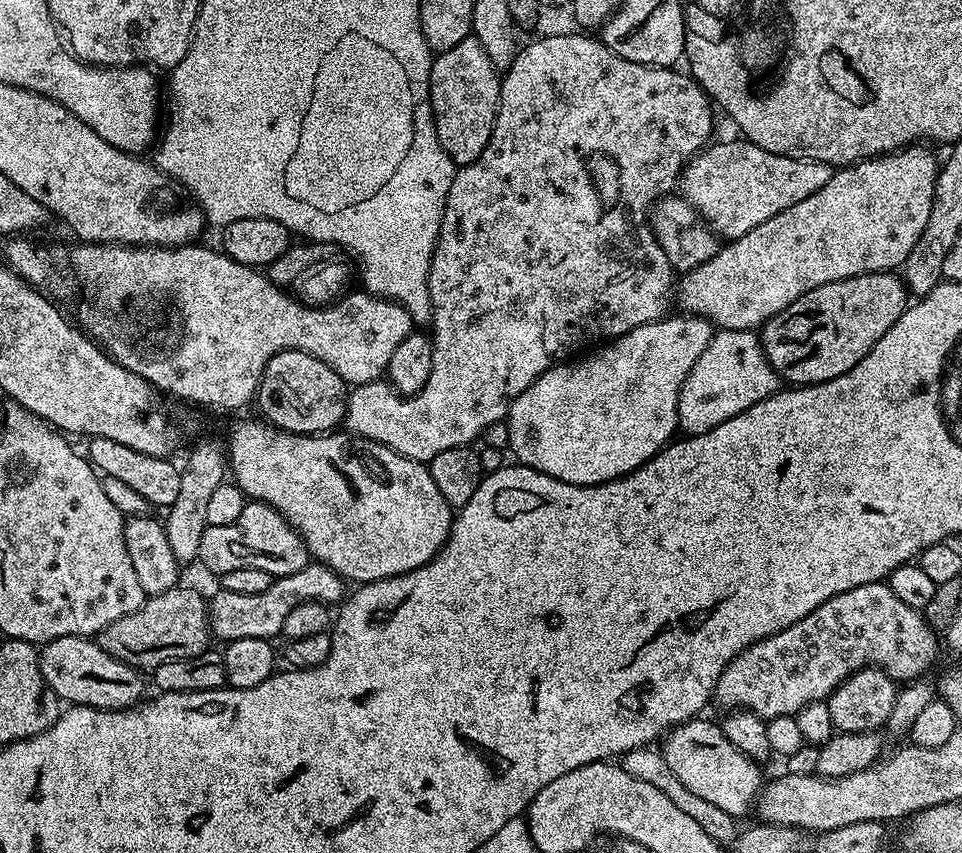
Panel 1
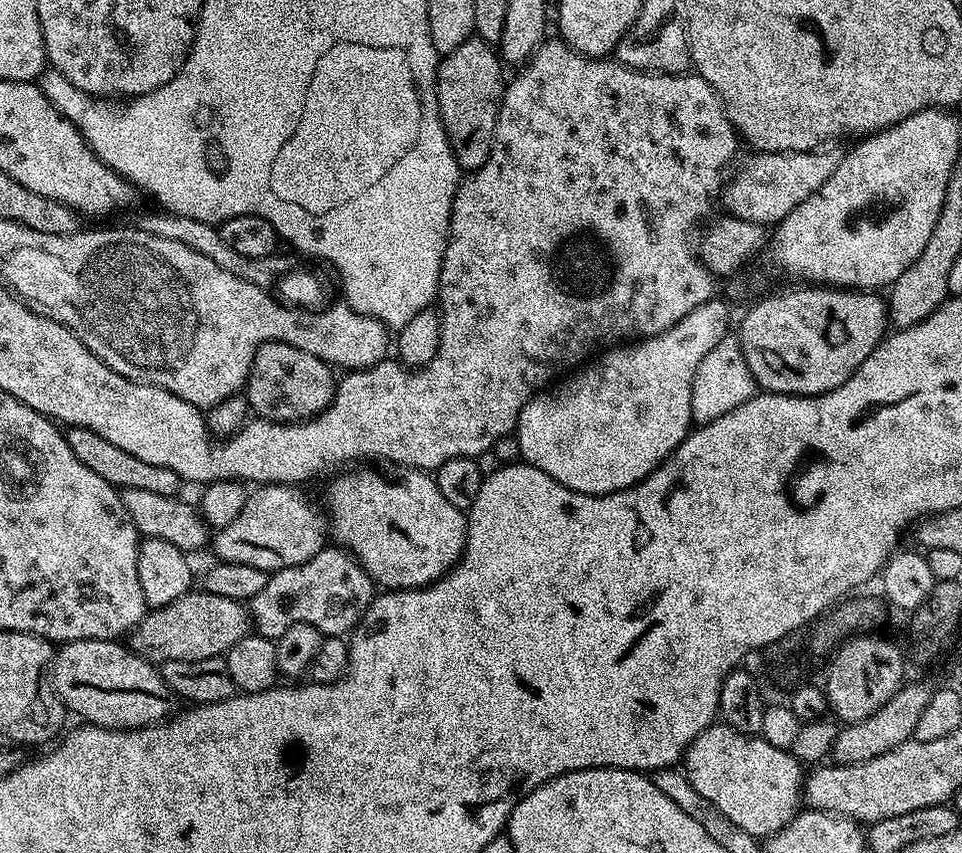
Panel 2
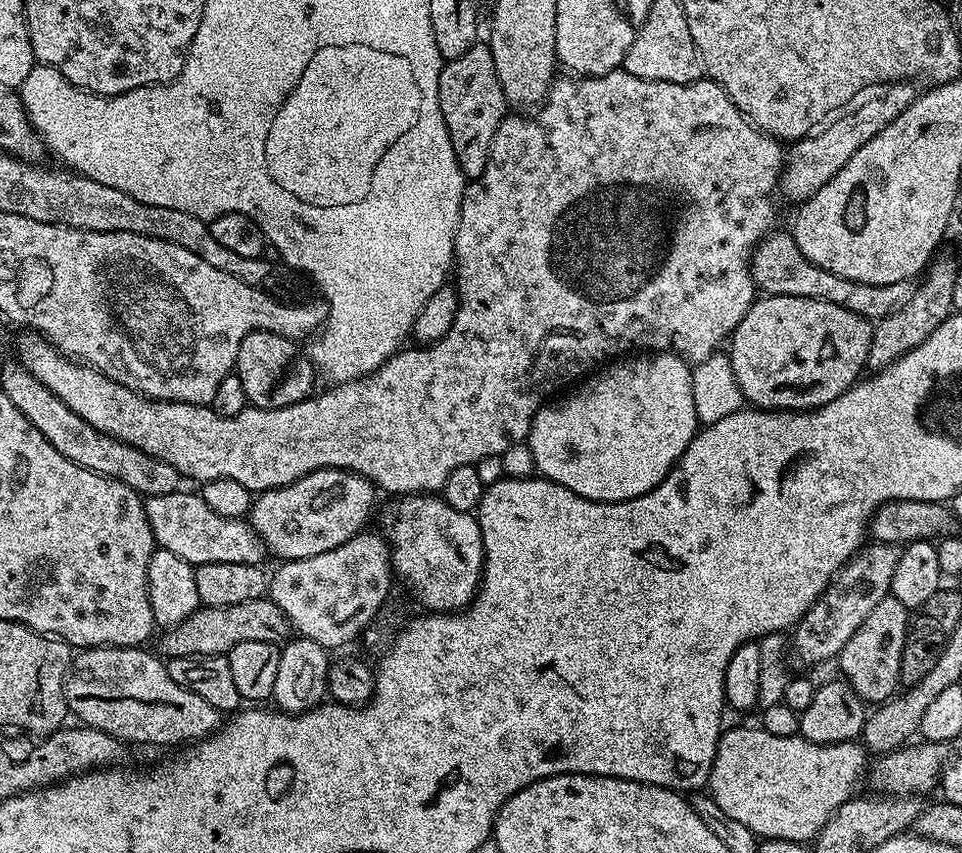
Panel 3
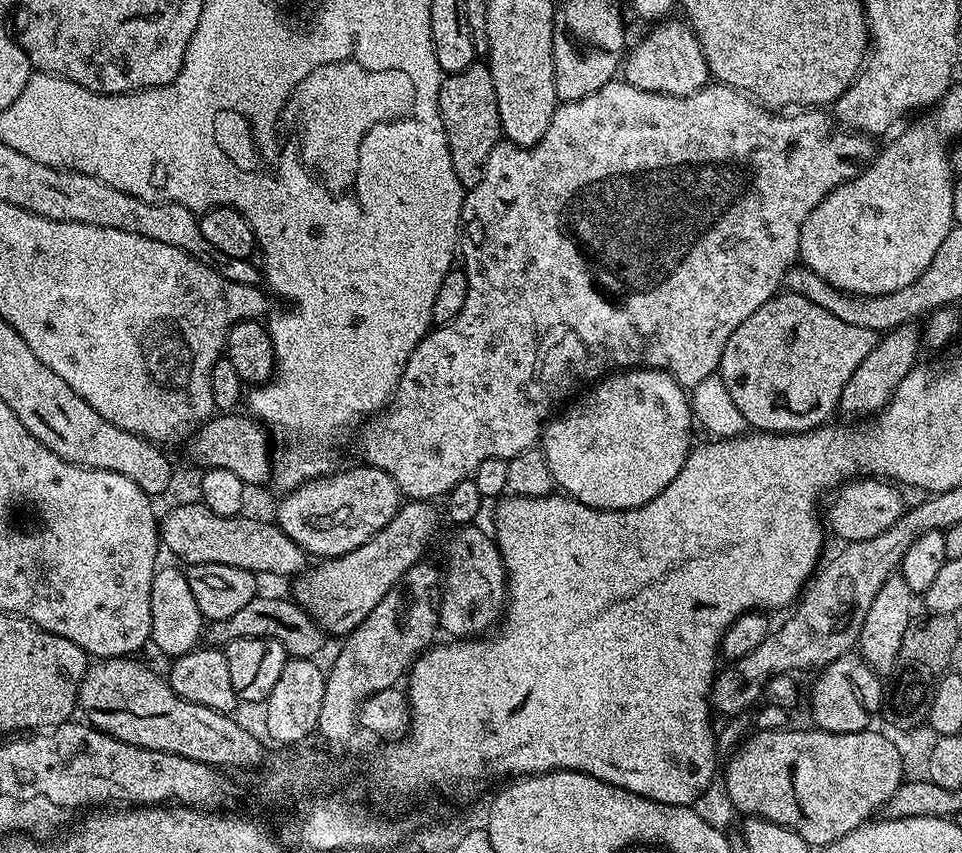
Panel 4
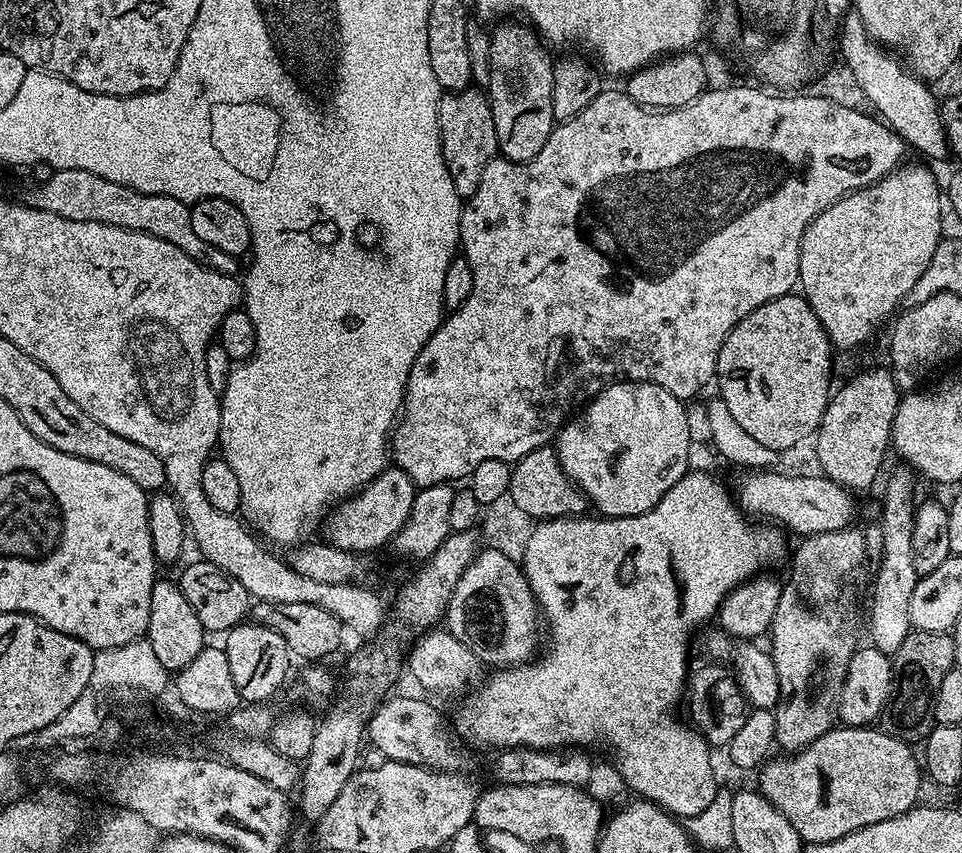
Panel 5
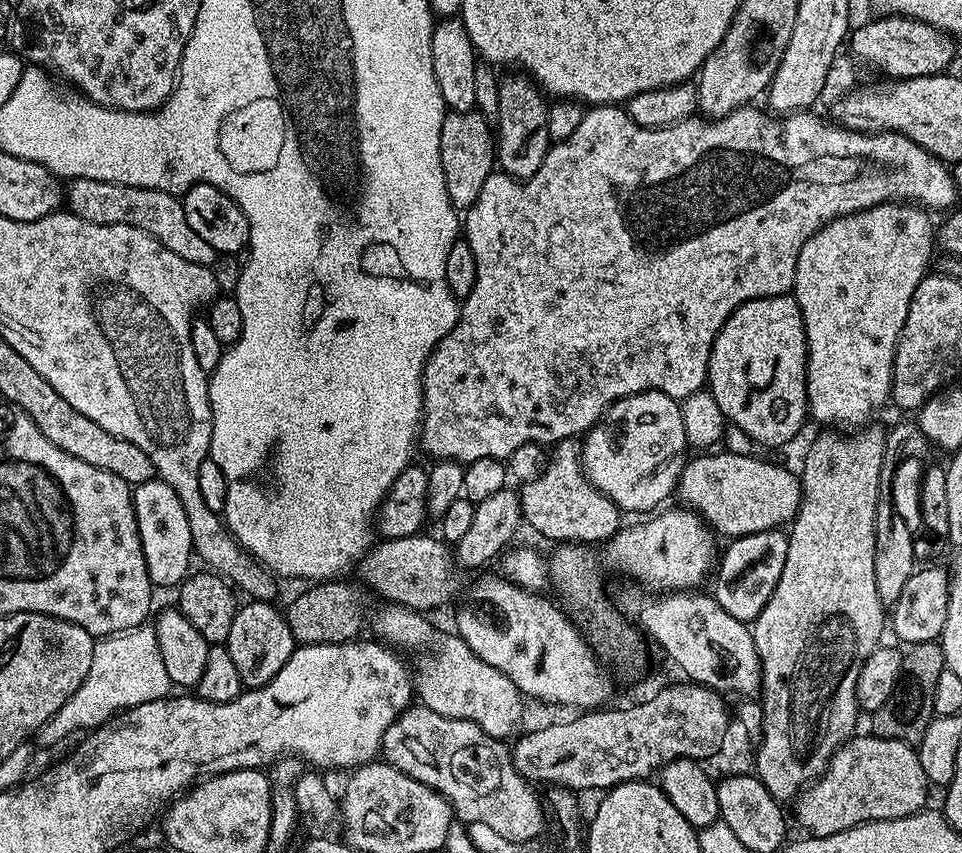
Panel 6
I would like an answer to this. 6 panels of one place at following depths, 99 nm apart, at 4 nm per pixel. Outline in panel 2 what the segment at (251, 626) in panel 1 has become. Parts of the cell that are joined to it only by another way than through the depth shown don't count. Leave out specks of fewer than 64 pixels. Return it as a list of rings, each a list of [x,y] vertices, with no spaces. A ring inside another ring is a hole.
[[[326,546],[302,566],[271,573],[266,586],[250,602],[250,620],[259,635],[269,638],[280,637],[295,623],[308,623],[323,637],[347,637],[363,618],[373,595],[374,581],[360,561],[343,547]]]

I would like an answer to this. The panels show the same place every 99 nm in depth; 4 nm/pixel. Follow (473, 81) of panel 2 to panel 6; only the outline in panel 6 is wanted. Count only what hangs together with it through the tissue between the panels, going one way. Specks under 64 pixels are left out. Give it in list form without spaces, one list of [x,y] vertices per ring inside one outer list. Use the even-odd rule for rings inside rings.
[[[480,111],[448,112],[442,122],[440,135],[440,157],[442,174],[446,178],[446,194],[457,210],[467,210],[478,202],[486,178],[494,171],[496,158],[496,137],[490,120]]]

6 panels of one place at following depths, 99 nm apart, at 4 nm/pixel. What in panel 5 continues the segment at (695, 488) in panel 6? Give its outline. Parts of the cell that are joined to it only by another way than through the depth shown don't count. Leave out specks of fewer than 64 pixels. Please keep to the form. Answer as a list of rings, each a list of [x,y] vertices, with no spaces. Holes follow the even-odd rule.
[[[752,470],[745,475],[748,477],[741,482],[740,496],[738,495],[741,512],[749,517],[775,522],[785,529],[800,532],[801,537],[842,530],[855,521],[852,519],[856,516],[856,504],[852,501],[853,493],[849,489],[835,484],[823,474],[787,476],[780,471]]]

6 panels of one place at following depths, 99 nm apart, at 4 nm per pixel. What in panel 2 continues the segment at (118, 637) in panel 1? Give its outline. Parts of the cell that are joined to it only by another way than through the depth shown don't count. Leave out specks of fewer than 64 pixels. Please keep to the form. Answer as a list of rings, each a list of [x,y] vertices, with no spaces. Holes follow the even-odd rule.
[[[190,590],[186,594],[182,594],[182,598],[174,598],[174,602],[170,602],[166,606],[145,612],[142,622],[138,622],[138,626],[132,629],[127,637],[126,644],[142,659],[159,666],[175,660],[198,662],[202,658],[224,656],[230,650],[230,646],[234,646],[234,642],[249,635],[249,632],[250,612],[241,601],[221,598],[218,594],[210,594],[203,590]]]

